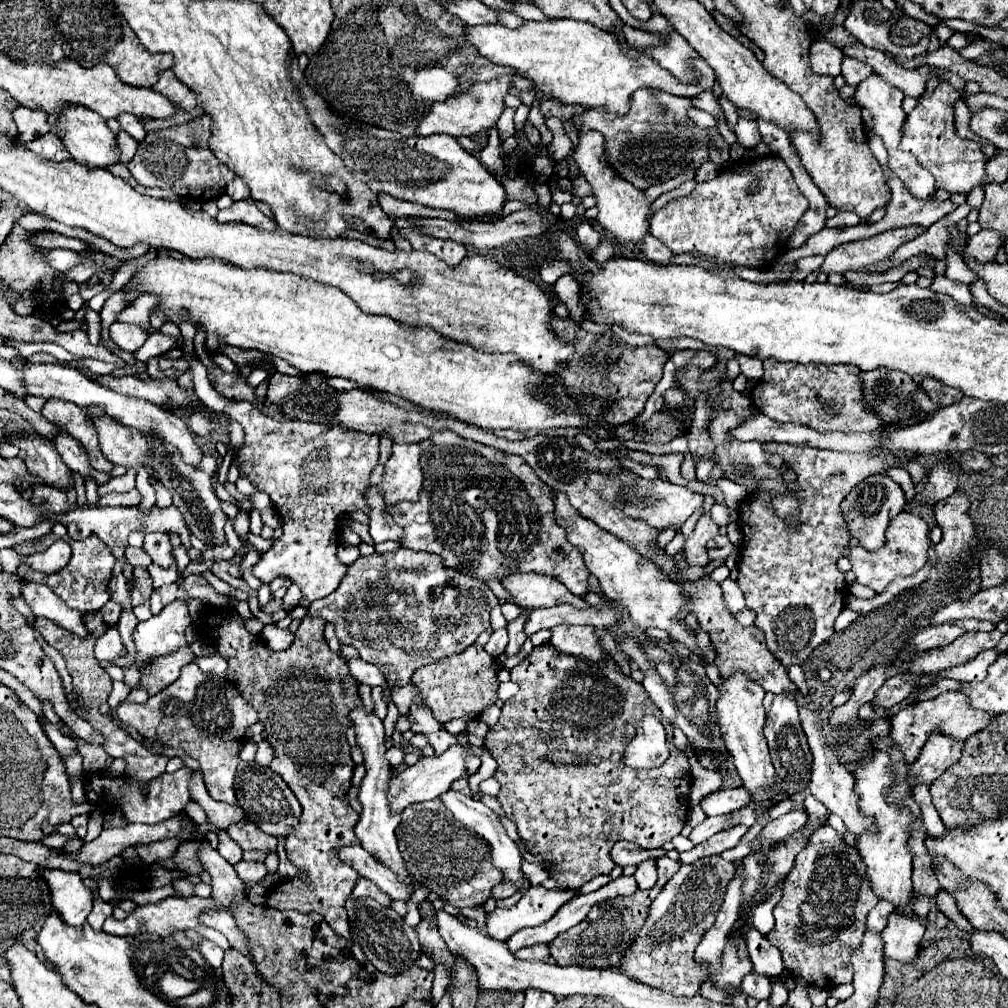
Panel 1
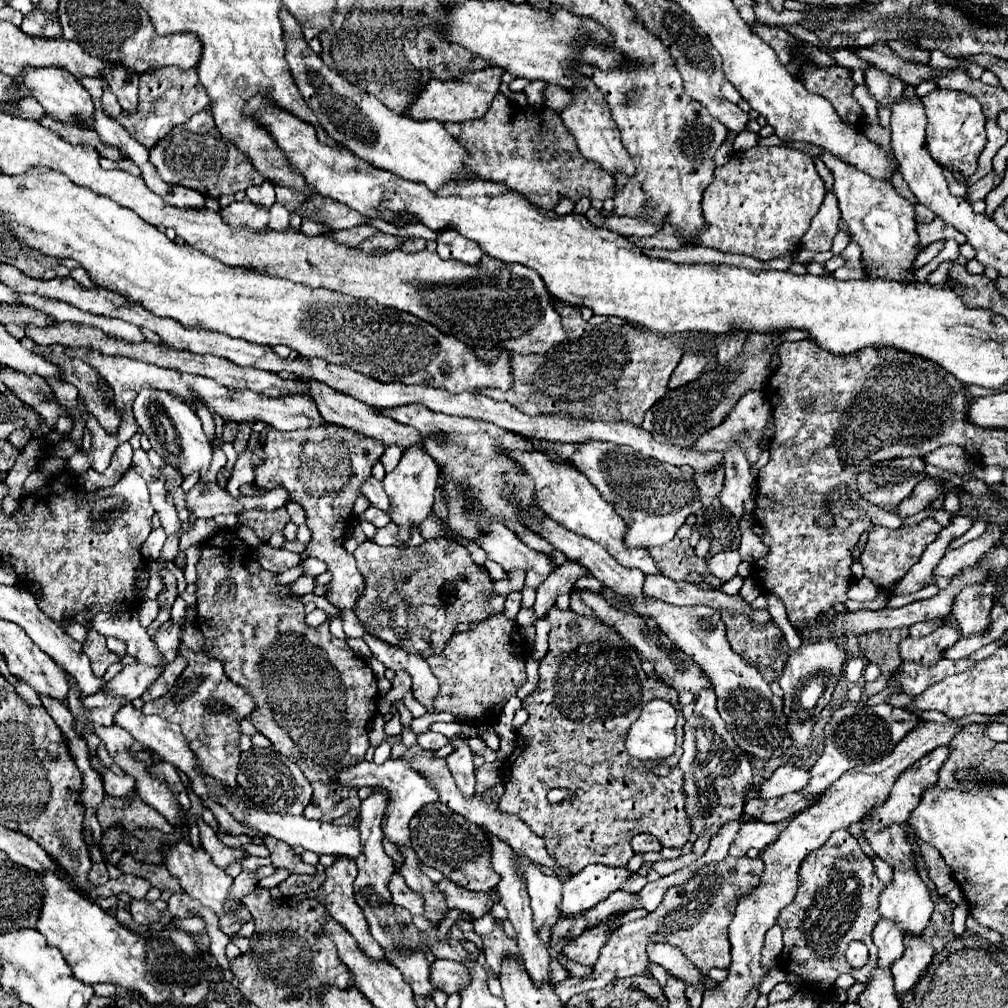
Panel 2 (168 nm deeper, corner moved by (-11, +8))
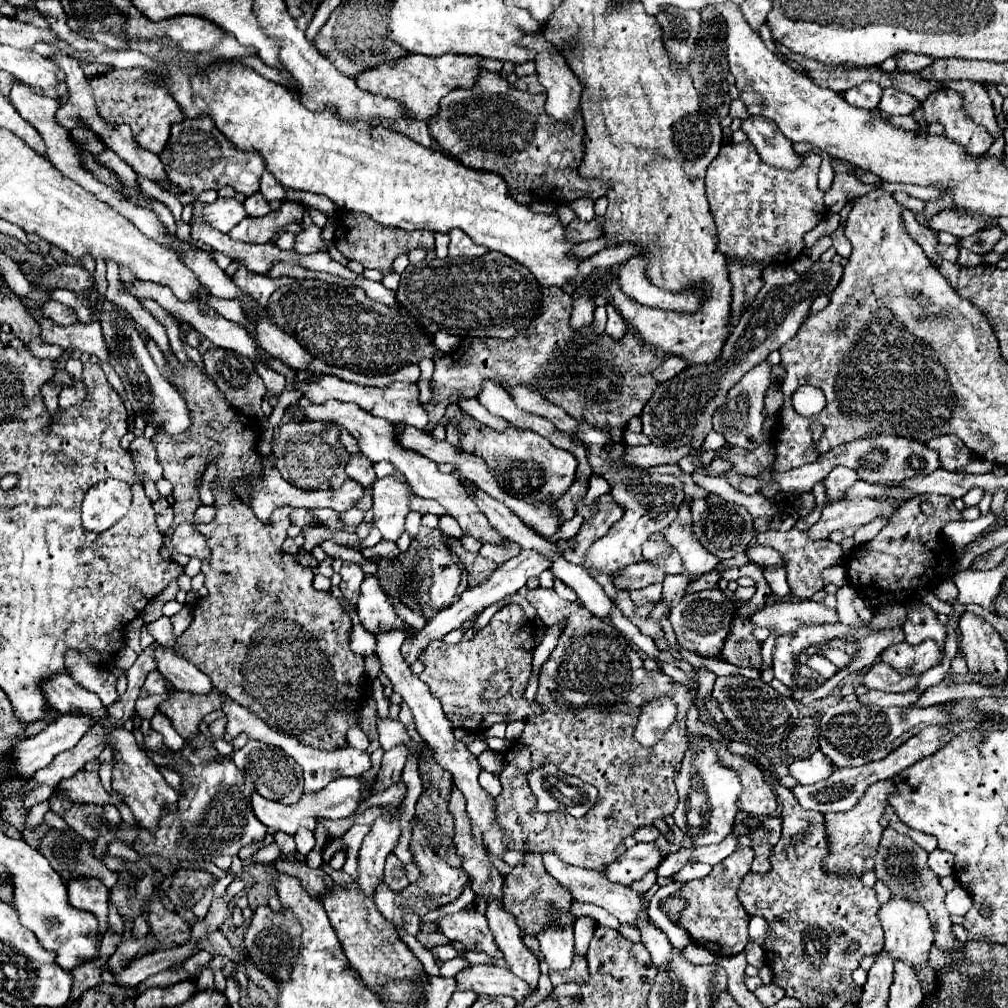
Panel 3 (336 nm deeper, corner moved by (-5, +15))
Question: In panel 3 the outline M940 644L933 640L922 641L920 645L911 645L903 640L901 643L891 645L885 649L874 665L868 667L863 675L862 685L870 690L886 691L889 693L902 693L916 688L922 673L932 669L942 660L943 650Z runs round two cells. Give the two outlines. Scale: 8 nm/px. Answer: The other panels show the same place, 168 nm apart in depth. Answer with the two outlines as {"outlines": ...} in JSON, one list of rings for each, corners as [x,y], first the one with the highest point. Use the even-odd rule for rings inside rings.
{"outlines":[[[[903,640],[885,649],[878,660],[890,665],[903,676],[921,676],[942,660],[943,650],[933,640],[922,641],[920,645],[911,645]]],[[[876,660],[875,664],[868,667],[864,673],[862,685],[870,690],[902,693],[916,688],[918,680],[920,676],[903,676],[890,665]]]]}

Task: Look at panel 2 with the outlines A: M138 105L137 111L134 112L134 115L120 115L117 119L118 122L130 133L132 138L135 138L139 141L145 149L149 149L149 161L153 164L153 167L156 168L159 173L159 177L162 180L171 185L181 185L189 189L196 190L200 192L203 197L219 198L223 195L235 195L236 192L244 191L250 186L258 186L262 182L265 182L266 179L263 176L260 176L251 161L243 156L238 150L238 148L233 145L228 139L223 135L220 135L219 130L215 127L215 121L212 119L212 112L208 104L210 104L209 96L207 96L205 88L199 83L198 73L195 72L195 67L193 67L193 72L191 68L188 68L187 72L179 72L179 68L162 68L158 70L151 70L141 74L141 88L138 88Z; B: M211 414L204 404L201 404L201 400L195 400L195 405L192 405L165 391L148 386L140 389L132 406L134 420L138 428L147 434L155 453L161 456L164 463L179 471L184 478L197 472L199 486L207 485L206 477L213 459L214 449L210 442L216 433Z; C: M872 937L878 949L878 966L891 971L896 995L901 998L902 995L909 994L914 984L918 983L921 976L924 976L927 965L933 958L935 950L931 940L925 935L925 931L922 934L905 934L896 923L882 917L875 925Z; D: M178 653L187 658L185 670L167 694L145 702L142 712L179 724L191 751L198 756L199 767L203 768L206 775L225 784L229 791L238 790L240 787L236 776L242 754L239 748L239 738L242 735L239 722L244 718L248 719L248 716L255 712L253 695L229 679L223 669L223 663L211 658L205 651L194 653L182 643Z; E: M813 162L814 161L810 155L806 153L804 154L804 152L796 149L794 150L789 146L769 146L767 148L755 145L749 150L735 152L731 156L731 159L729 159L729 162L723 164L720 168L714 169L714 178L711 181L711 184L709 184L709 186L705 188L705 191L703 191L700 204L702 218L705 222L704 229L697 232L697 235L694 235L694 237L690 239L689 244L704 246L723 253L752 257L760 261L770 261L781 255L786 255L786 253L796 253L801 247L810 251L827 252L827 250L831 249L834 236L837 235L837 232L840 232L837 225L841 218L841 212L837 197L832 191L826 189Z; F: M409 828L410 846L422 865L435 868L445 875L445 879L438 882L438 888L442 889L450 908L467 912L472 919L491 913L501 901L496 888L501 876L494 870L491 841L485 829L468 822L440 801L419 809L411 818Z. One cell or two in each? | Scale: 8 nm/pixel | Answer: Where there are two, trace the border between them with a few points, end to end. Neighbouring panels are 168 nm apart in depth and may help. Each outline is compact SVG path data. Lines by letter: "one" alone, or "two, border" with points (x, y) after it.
A: two, border (207, 107), (205, 106), (194, 113), (186, 121), (174, 125), (149, 149)
B: two, border (193, 405), (202, 429), (205, 432), (204, 435), (210, 441)
C: two, border (905, 934), (903, 936), (904, 949), (902, 954), (889, 969)
D: one
E: two, border (827, 190), (818, 209), (810, 219), (807, 230), (800, 239), (800, 247)
F: two, border (445, 879), (447, 878), (469, 890), (484, 891), (495, 887)

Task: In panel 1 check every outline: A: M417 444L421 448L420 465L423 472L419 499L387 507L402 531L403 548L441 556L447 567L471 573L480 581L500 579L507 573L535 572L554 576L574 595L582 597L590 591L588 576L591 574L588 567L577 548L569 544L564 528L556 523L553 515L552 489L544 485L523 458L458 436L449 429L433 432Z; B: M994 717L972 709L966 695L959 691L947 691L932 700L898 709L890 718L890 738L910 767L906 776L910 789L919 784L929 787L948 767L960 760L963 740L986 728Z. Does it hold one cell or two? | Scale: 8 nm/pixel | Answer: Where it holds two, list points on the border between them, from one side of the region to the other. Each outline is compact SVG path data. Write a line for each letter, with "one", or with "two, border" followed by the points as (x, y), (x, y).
A: one
B: two, border (962, 740), (950, 738), (939, 732), (933, 732), (927, 738), (917, 758), (908, 764)

